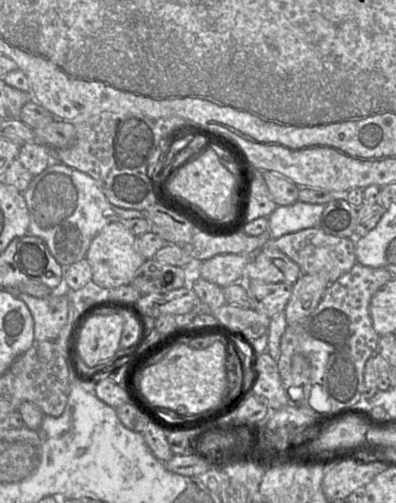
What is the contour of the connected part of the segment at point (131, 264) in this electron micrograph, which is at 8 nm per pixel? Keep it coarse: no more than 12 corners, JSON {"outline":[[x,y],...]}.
{"outline":[[124,222],[92,240],[86,257],[102,289],[130,284],[145,259]]}

